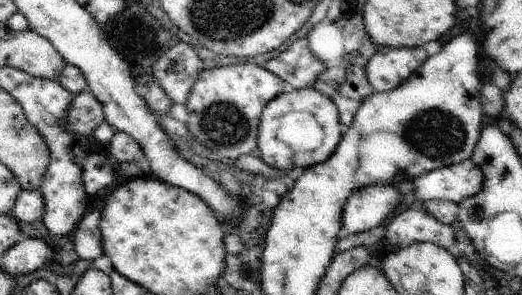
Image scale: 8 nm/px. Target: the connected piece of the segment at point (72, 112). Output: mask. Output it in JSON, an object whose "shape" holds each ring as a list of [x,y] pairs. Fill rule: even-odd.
{"shape":[[[89,91],[78,93],[70,103],[68,115],[64,117],[64,129],[88,137],[105,121],[104,111],[98,99]]]}

